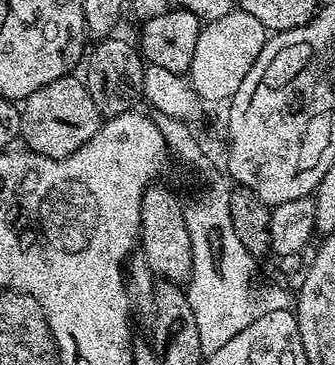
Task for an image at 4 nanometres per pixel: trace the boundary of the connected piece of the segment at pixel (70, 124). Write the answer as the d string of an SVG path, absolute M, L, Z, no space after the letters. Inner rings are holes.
M78 76L52 80L52 84L36 88L32 96L24 99L20 109L20 138L25 149L35 150L40 156L49 158L72 156L72 152L76 152L96 136L104 121L104 116L96 108L92 96L88 96L85 81Z

